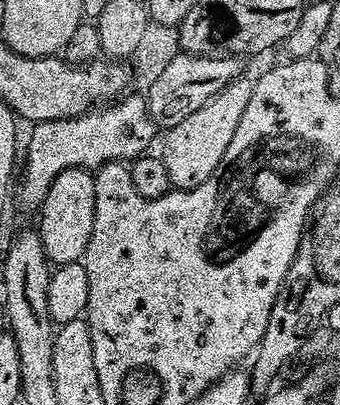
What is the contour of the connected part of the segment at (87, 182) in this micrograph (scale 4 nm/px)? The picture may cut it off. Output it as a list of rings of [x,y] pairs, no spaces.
[[[68,170],[51,184],[39,211],[45,254],[54,267],[75,264],[84,259],[91,232],[95,228],[95,177],[88,170]]]

